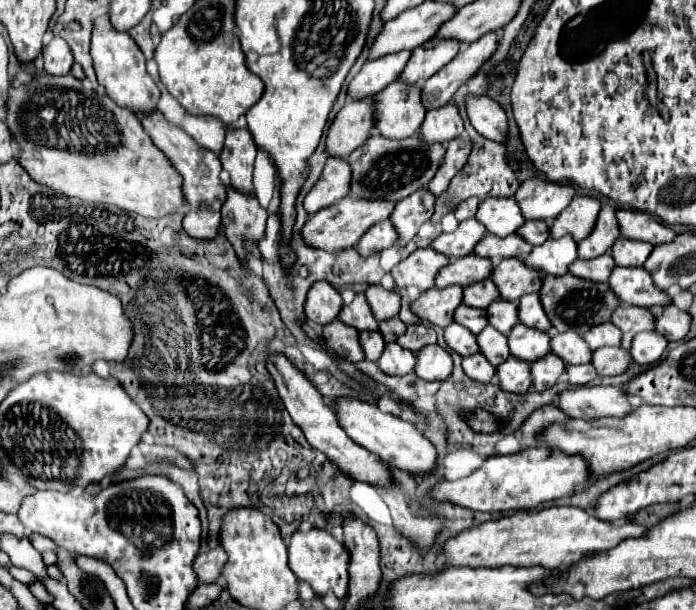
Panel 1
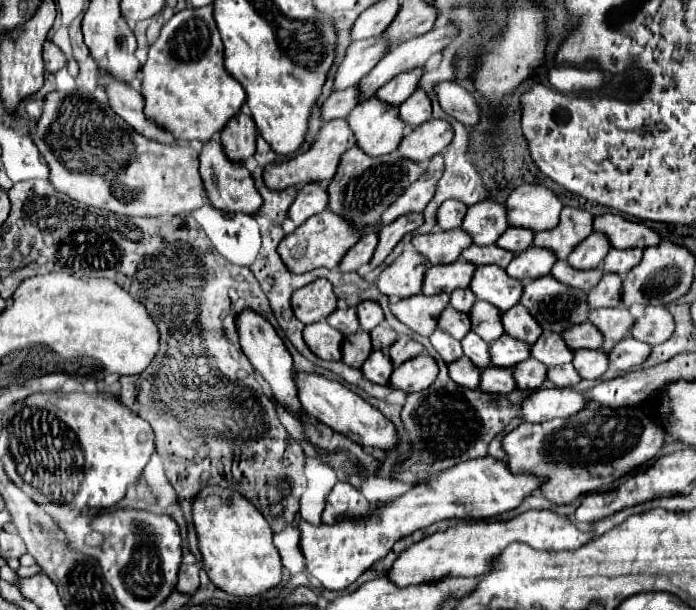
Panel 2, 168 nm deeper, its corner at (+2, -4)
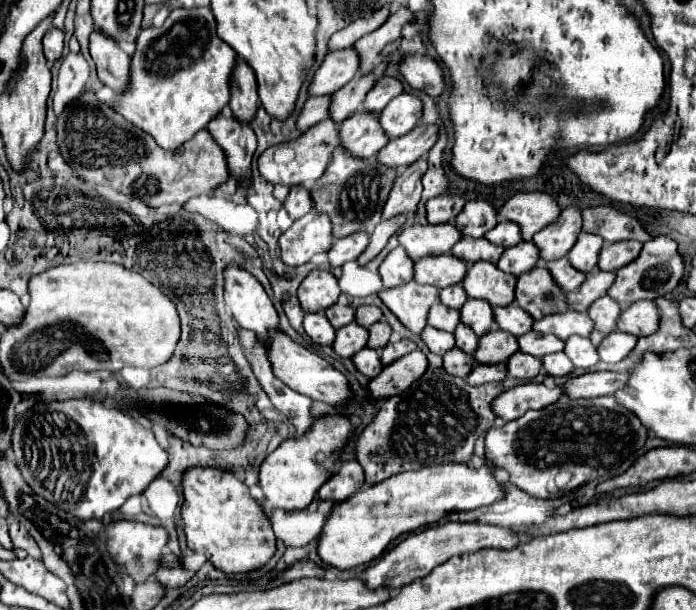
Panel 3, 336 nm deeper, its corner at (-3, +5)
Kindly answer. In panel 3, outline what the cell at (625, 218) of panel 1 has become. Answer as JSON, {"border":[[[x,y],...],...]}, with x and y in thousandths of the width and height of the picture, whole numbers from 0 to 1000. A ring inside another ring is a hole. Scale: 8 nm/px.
{"border":[[[856,338],[836,344],[839,380],[865,387],[874,400],[894,393],[920,393],[928,397],[934,387],[925,380],[920,364],[879,338]]]}

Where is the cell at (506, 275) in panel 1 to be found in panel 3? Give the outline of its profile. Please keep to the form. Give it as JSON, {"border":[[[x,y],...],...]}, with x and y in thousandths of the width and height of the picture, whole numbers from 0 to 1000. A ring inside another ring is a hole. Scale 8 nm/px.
{"border":[[[684,430],[672,439],[664,469],[672,489],[698,492],[704,502],[730,502],[739,495],[741,452],[718,446],[710,433]]]}

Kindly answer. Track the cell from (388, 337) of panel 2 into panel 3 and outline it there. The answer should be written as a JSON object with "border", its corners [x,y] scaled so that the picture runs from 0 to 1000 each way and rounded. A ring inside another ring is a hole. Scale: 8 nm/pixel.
{"border":[[[540,528],[540,531],[534,531],[532,538],[529,538],[529,544],[532,544],[532,554],[529,554],[529,570],[537,570],[537,574],[549,574],[555,564],[557,564],[557,557],[560,557],[560,548],[563,548],[563,541],[560,541],[560,534],[555,531],[555,528]]]}

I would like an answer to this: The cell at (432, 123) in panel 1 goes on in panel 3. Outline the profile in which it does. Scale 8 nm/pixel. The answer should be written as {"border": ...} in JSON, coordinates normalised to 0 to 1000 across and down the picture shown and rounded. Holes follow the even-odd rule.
{"border":[[[603,200],[583,223],[575,223],[569,230],[560,230],[540,252],[540,262],[543,262],[543,269],[563,272],[563,275],[589,272],[601,259],[606,259],[609,252],[615,252],[615,246],[626,236],[626,230],[629,230],[629,210]]]}

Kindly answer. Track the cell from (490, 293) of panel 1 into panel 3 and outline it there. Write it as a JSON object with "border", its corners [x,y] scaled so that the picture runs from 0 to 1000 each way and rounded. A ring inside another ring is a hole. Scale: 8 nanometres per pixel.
{"border":[[[655,466],[655,469],[644,469],[638,475],[632,475],[632,495],[644,505],[661,505],[667,495],[670,495],[670,479],[664,472],[664,466]]]}

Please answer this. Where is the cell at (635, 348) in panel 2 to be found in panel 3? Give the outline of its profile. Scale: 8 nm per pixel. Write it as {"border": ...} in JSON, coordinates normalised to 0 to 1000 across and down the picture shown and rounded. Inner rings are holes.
{"border":[[[885,541],[885,544],[876,544],[874,551],[868,551],[868,557],[862,561],[862,567],[856,574],[859,574],[859,584],[865,593],[885,597],[905,580],[905,574],[914,567],[914,557],[917,557],[914,551]]]}

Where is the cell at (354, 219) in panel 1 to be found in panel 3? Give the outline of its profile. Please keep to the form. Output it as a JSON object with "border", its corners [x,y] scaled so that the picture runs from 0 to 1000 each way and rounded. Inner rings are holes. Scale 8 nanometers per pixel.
{"border":[[[448,344],[425,361],[402,387],[402,423],[414,436],[434,436],[457,413],[471,413],[477,403],[474,357]]]}

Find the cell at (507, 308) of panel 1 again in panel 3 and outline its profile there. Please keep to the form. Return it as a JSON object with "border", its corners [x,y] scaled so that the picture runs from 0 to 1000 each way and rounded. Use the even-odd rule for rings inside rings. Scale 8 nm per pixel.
{"border":[[[672,489],[664,498],[664,505],[661,505],[661,528],[675,534],[681,541],[681,548],[687,554],[693,554],[704,541],[707,528],[710,528],[707,515],[710,511],[707,511],[707,505],[701,502],[698,492],[678,492],[678,489]]]}

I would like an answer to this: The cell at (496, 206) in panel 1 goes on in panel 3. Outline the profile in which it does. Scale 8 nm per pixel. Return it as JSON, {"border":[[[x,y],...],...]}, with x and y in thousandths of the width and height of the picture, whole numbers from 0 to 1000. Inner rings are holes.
{"border":[[[675,328],[675,331],[670,331],[664,348],[655,354],[655,374],[667,387],[678,387],[678,390],[695,387],[695,380],[710,374],[713,364],[716,364],[713,344],[698,328]]]}

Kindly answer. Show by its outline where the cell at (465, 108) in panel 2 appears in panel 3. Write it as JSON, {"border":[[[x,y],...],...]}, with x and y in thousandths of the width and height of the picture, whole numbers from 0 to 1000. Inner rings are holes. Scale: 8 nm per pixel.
{"border":[[[583,89],[572,105],[572,115],[595,148],[606,148],[621,161],[629,161],[638,148],[632,108],[612,89]]]}

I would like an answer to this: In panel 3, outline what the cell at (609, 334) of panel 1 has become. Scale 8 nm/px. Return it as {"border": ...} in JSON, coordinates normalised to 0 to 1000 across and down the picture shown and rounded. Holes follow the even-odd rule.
{"border":[[[802,511],[799,518],[782,518],[782,525],[770,525],[764,531],[764,541],[779,544],[779,548],[796,548],[805,557],[813,557],[822,548],[830,551],[848,551],[853,531],[845,521],[845,515],[833,511]]]}

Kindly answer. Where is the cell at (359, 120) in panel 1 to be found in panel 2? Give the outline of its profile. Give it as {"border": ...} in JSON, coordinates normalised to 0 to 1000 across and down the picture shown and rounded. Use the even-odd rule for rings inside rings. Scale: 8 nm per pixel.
{"border":[[[481,195],[481,198],[470,198],[450,241],[438,251],[424,254],[421,261],[404,267],[404,270],[384,270],[381,277],[381,300],[386,310],[412,310],[421,303],[435,303],[435,300],[447,300],[447,297],[458,297],[458,300],[470,300],[478,287],[481,287],[481,270],[487,270],[487,257],[504,244],[510,238],[510,221],[504,218],[504,208],[499,205],[499,195]]]}

